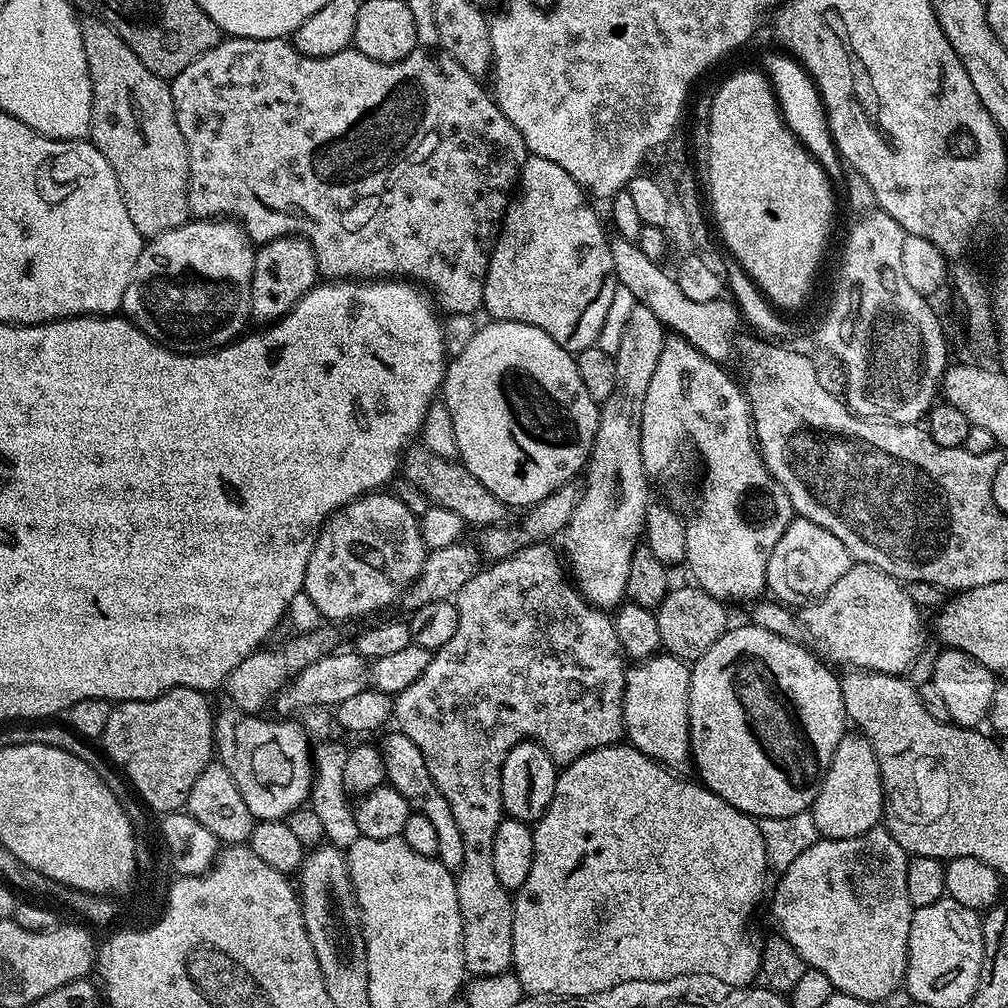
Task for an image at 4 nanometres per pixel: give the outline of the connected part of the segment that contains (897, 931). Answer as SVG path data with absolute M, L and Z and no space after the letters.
M877 826L862 836L856 836L851 840L826 840L817 839L810 850L806 850L789 866L783 869L780 881L776 884L776 893L772 896L772 916L780 927L780 932L785 936L787 947L793 948L797 956L802 957L805 965L810 968L822 970L830 978L833 989L846 994L854 994L854 998L862 998L872 1005L879 1005L879 1000L892 996L896 991L901 991L908 975L908 939L910 938L910 922L914 911L910 902L910 894L906 894L906 870L908 869L909 853L883 827Z

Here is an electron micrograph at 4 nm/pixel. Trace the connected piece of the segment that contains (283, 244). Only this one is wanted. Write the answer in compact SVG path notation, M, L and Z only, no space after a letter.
M283 236L261 245L254 254L254 270L251 272L251 321L258 326L267 326L280 320L317 283L316 255L312 245L302 236Z

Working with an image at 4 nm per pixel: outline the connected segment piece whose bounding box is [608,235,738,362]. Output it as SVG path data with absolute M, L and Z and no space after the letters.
M613 235L608 245L614 262L617 284L626 286L626 290L634 294L637 303L650 306L650 310L654 310L654 315L660 319L669 333L697 348L706 358L724 362L732 352L732 335L736 332L736 320L738 322L736 304L724 298L710 302L694 302L686 298L686 294L682 294L678 286L675 275L668 273L667 276L657 261L646 258L646 254L642 254L639 243L635 240Z

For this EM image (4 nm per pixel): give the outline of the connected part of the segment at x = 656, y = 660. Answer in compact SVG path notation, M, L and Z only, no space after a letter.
M657 654L633 663L625 671L624 730L631 747L665 768L681 770L692 760L692 738L688 717L688 691L692 681L689 665L676 656Z

